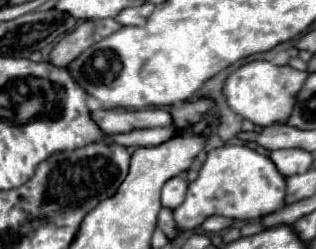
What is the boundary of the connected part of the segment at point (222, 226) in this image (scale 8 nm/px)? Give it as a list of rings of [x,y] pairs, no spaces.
[[[207,217],[207,219],[201,223],[201,227],[203,227],[207,233],[221,233],[221,231],[229,229],[231,223],[233,223],[233,221],[227,219],[227,217]]]

